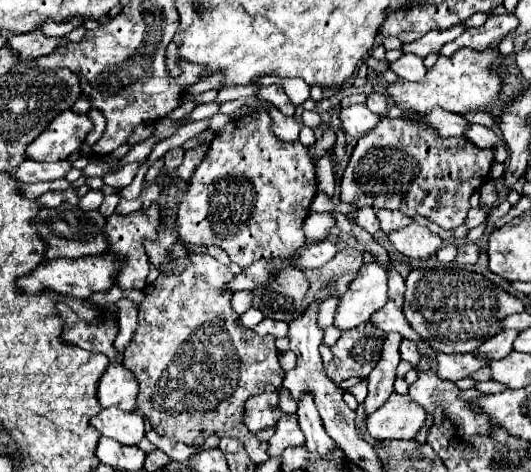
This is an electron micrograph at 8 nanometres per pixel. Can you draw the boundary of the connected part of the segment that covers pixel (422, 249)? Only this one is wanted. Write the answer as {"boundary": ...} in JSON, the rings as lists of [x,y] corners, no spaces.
{"boundary":[[[418,224],[392,230],[388,234],[388,240],[402,256],[408,258],[428,258],[436,254],[438,248],[442,246],[440,236],[432,234],[426,226],[418,226]]]}

